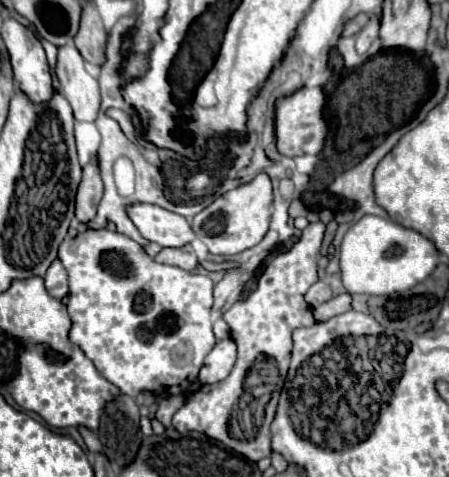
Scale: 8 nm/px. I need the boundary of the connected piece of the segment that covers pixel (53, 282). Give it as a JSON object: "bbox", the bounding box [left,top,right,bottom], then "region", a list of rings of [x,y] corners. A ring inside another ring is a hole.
{"bbox":[45,260,69,300],"region":[[[61,260],[53,262],[53,266],[47,270],[45,288],[57,300],[63,300],[69,294],[69,276],[67,276],[67,270],[61,264]]]}

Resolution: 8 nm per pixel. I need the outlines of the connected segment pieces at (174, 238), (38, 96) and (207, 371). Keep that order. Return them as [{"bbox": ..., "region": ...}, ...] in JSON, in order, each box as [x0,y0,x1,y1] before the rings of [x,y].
[{"bbox":[127,204,195,248],"region":[[[135,204],[135,206],[129,206],[127,212],[129,212],[129,218],[133,220],[133,224],[139,228],[141,236],[163,248],[165,246],[181,248],[181,246],[193,242],[193,238],[195,238],[193,228],[189,226],[189,222],[183,216],[169,212],[161,206]]]},{"bbox":[1,18,53,102],"region":[[[7,18],[3,22],[1,36],[9,50],[19,88],[29,94],[33,102],[47,102],[53,94],[53,80],[39,40],[15,18]]]},{"bbox":[199,338,237,384],"region":[[[231,338],[219,340],[213,350],[205,356],[205,364],[199,372],[199,382],[201,384],[215,384],[221,382],[223,378],[229,376],[233,364],[237,358],[237,348]]]}]

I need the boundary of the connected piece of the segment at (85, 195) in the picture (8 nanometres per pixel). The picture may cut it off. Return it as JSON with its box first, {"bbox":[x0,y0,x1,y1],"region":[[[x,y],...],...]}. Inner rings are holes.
{"bbox":[75,160,103,224],"region":[[[91,160],[83,168],[83,180],[81,180],[79,190],[77,190],[75,216],[77,216],[79,222],[87,224],[87,222],[91,222],[95,218],[101,196],[103,196],[103,182],[101,182],[99,168],[97,168],[95,160]]]}

